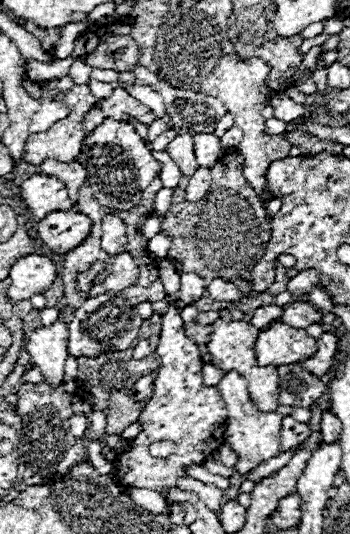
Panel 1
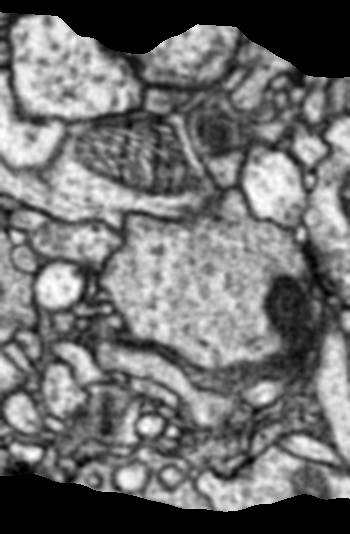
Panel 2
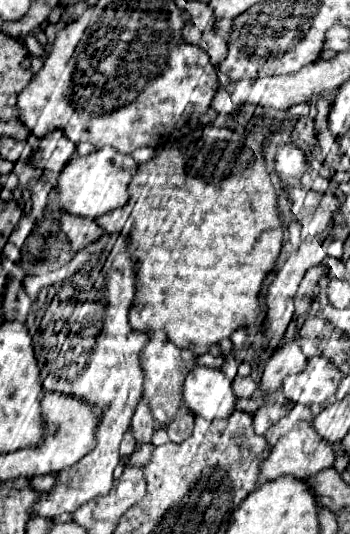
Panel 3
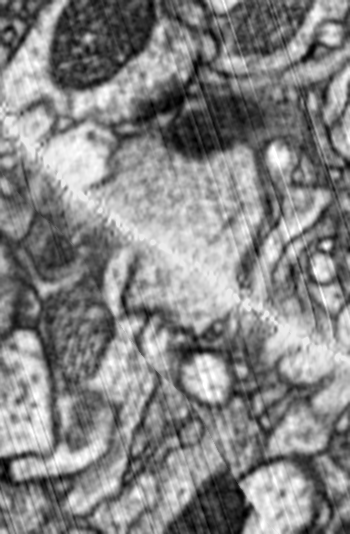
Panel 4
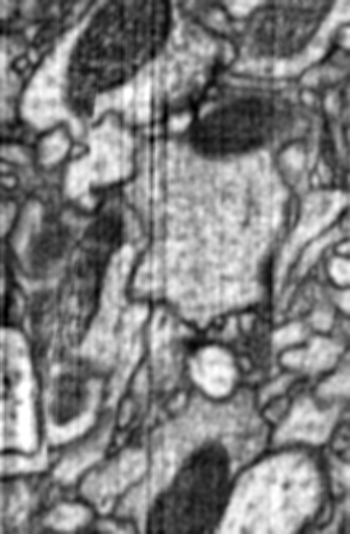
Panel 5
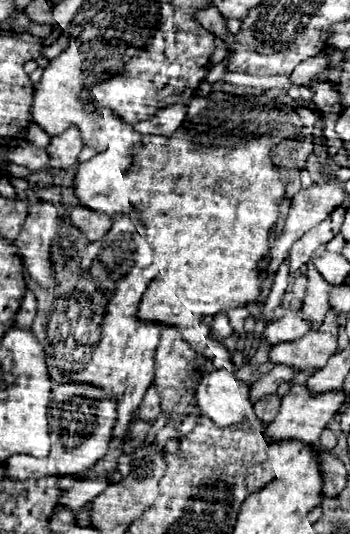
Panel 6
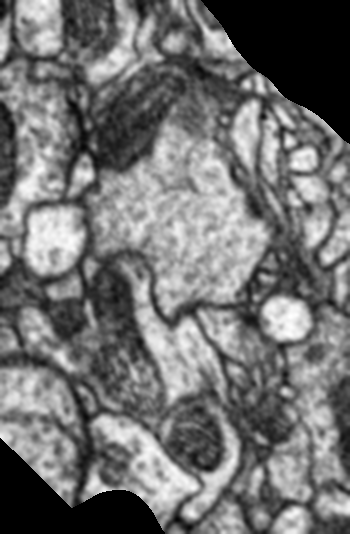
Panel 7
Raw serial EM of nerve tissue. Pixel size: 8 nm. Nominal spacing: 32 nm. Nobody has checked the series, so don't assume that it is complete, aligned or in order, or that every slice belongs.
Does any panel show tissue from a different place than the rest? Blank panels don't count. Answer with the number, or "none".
1

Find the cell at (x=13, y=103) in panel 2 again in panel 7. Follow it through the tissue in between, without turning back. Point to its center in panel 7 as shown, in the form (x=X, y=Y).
(x=202, y=434)

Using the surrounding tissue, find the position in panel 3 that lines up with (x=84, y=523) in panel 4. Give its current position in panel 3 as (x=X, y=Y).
(x=74, y=519)

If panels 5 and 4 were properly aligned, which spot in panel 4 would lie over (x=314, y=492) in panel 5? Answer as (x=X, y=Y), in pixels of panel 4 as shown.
(x=311, y=499)

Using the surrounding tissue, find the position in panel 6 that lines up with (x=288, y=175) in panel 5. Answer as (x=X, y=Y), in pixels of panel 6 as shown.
(x=278, y=172)

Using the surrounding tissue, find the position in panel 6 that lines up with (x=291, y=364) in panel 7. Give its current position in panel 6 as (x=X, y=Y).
(x=197, y=433)

